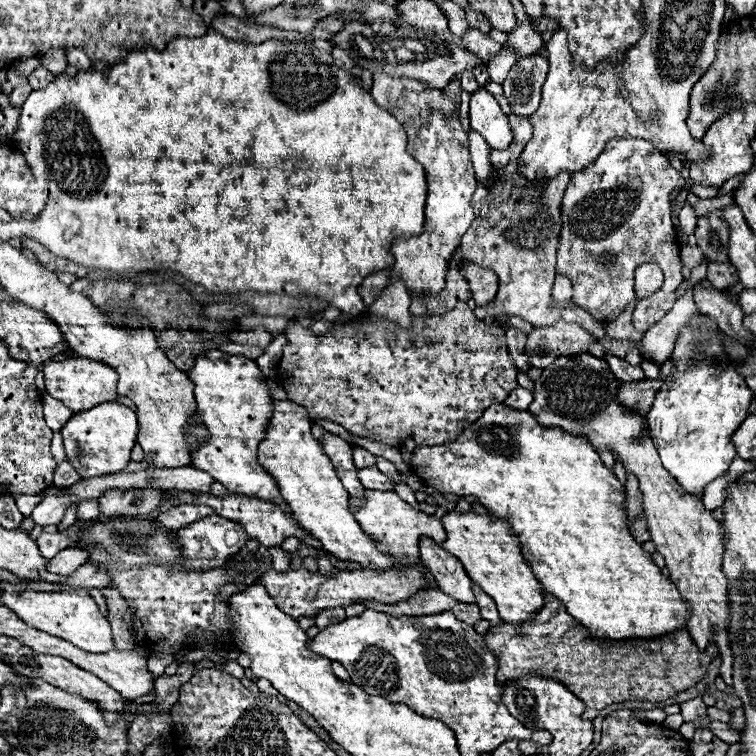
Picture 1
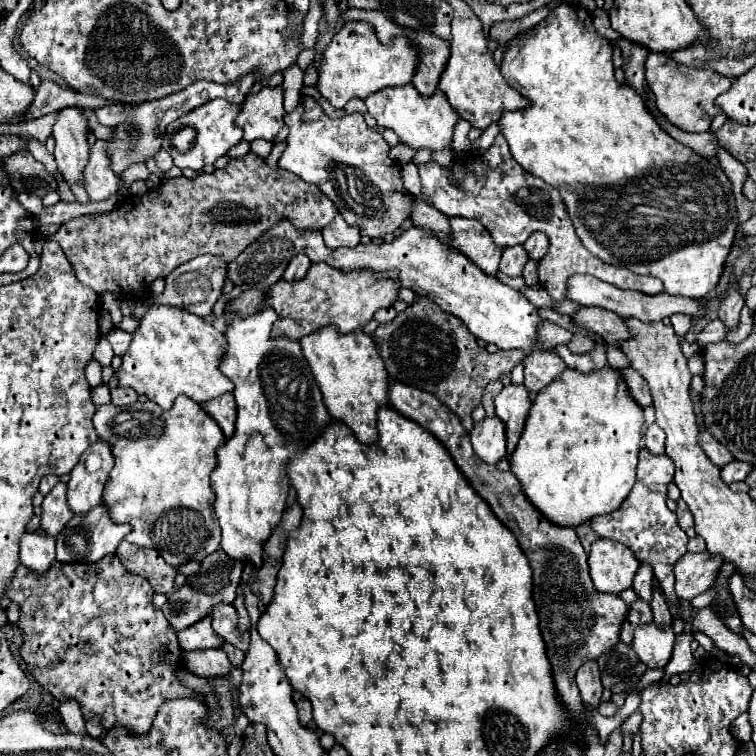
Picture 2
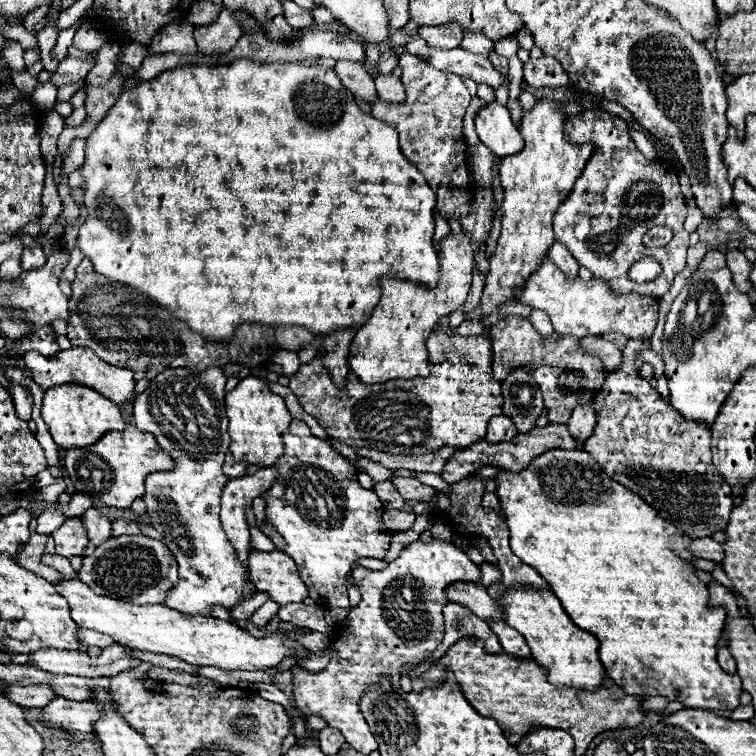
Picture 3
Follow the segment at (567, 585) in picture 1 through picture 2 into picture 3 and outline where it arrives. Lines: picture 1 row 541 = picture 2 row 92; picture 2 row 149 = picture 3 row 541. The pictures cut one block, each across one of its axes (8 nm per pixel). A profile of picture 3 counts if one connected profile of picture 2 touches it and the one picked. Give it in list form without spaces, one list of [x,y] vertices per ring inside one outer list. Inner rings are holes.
[[[560,448],[548,450],[540,456],[536,456],[530,462],[530,466],[526,466],[522,472],[512,474],[510,470],[498,468],[498,474],[494,480],[496,480],[496,496],[500,500],[504,520],[510,530],[512,550],[516,552],[516,556],[520,556],[520,560],[524,560],[524,564],[532,566],[550,584],[554,596],[562,602],[562,606],[566,608],[566,612],[574,620],[574,624],[578,624],[582,630],[586,630],[598,638],[600,660],[602,660],[608,676],[620,688],[624,688],[626,694],[636,694],[636,696],[646,696],[646,698],[648,696],[666,696],[668,700],[678,700],[688,708],[704,708],[704,710],[734,710],[740,706],[740,700],[738,700],[742,694],[740,678],[726,674],[716,660],[716,650],[718,650],[716,644],[724,630],[726,612],[722,608],[714,608],[714,610],[708,608],[708,590],[706,590],[704,582],[700,582],[694,576],[696,568],[688,562],[694,558],[688,550],[690,540],[692,540],[690,536],[682,534],[672,524],[664,522],[664,518],[660,518],[658,512],[650,504],[646,504],[638,494],[626,490],[622,484],[604,476],[598,462],[594,458],[590,458],[590,454],[584,450],[560,450]]]

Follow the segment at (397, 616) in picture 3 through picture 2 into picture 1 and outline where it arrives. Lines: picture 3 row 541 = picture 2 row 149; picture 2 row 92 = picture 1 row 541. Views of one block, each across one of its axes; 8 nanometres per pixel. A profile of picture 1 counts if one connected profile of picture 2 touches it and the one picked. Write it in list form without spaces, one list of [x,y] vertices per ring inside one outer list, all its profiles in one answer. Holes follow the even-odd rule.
[[[366,490],[366,506],[354,512],[354,518],[362,526],[362,530],[378,544],[380,552],[386,552],[392,564],[412,566],[420,560],[418,542],[422,536],[432,538],[438,546],[444,542],[444,526],[440,518],[414,510],[408,502],[404,502],[396,492],[378,492]]]

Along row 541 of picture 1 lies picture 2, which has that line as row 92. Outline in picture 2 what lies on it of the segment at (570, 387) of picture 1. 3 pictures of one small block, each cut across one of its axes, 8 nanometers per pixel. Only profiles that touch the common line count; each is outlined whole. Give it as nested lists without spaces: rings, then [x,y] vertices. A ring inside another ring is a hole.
[[[650,52],[646,60],[646,82],[656,96],[658,112],[668,118],[674,126],[678,126],[684,132],[706,132],[714,120],[714,116],[720,112],[720,108],[714,104],[716,96],[726,92],[732,82],[726,76],[720,76],[718,72],[704,72],[694,70],[688,74],[688,70],[680,64],[676,64],[670,56]]]

